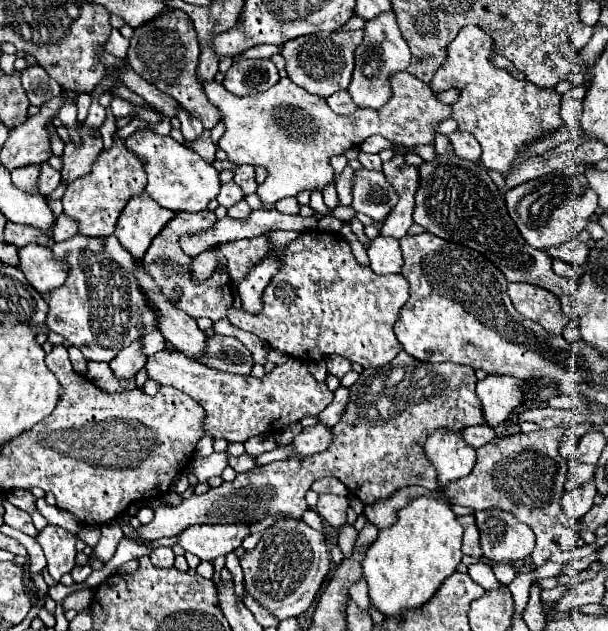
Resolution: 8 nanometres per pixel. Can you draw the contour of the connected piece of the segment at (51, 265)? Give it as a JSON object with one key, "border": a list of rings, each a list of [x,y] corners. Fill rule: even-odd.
{"border":[[[26,245],[18,249],[20,255],[20,269],[24,271],[28,283],[38,291],[38,293],[48,293],[58,289],[64,279],[66,279],[66,265],[56,261],[50,247],[42,245]]]}

